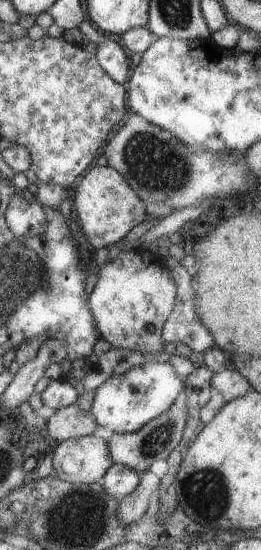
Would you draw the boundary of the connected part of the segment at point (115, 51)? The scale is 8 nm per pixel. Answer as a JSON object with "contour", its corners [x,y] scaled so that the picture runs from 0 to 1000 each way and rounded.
{"contour":[[[406,69],[402,76],[375,80],[372,95],[360,98],[398,129],[456,153],[479,156],[494,145],[506,115],[487,95],[441,73]]]}

